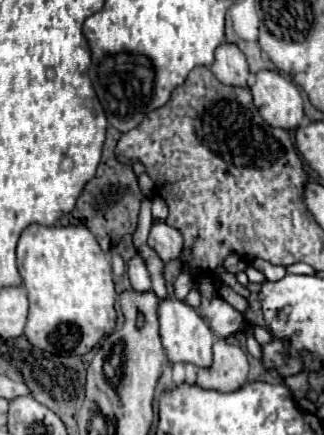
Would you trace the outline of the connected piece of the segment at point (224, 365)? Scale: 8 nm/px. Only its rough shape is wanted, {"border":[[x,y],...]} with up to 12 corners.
{"border":[[229,339],[213,343],[213,363],[197,369],[207,389],[235,391],[249,363]]}

